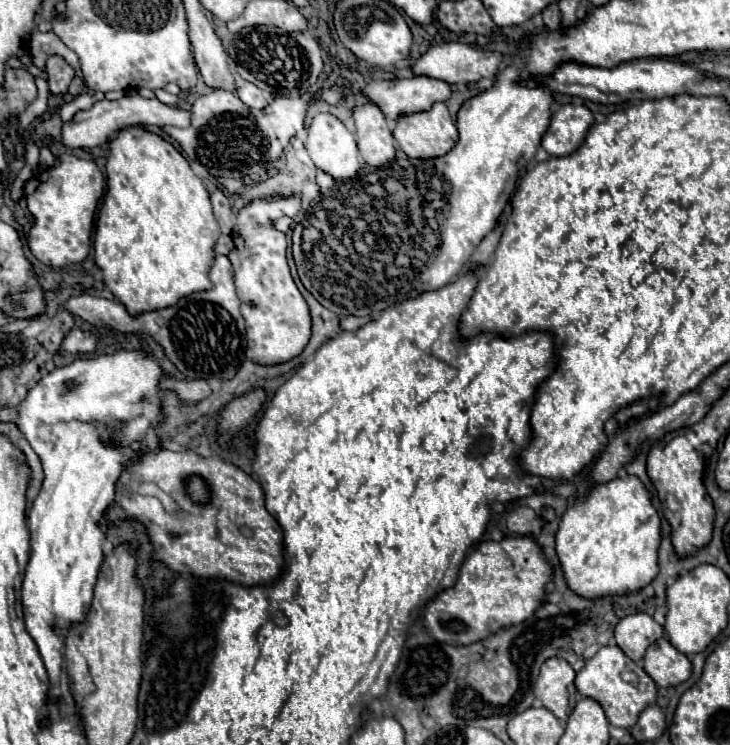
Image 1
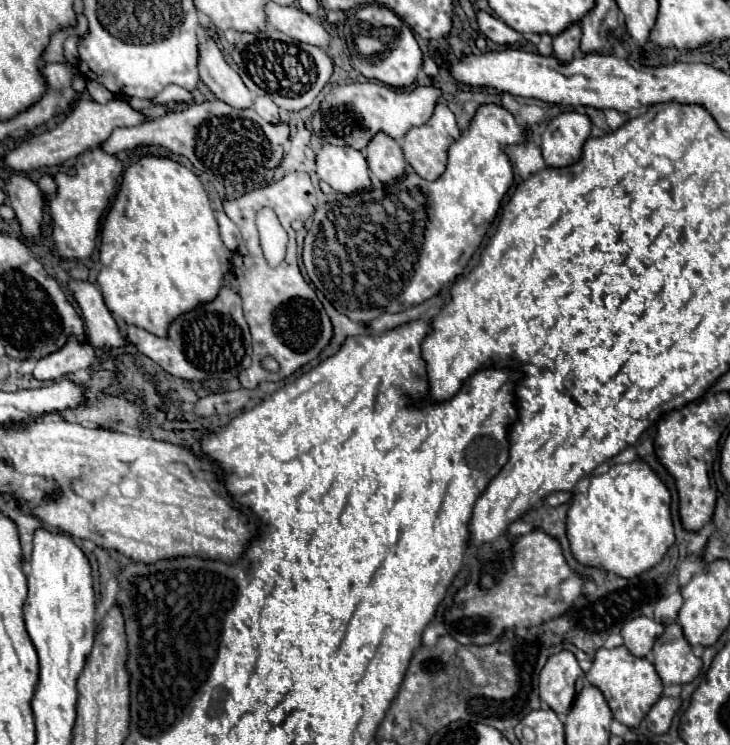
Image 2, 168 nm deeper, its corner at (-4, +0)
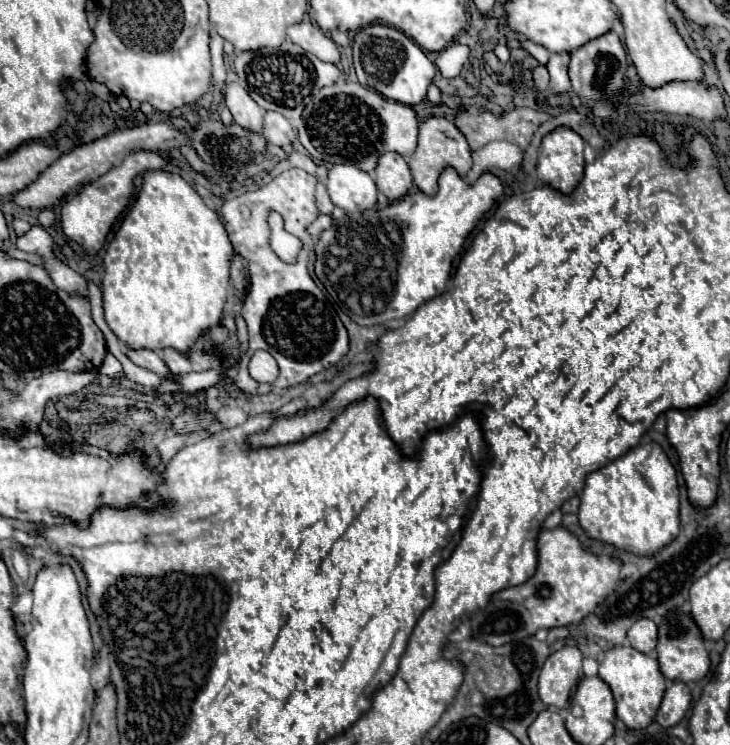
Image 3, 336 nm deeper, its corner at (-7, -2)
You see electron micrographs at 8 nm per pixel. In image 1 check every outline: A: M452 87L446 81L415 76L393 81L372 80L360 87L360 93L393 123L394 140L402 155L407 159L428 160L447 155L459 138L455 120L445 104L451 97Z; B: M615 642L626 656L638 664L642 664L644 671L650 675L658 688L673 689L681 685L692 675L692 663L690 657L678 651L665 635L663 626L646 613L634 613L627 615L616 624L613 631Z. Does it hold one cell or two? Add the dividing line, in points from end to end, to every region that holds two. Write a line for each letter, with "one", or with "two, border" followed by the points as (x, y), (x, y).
A: two, border (444, 102), (437, 101), (428, 110), (406, 114), (393, 123)
B: two, border (664, 635), (660, 636), (645, 651), (641, 660), (642, 663)

